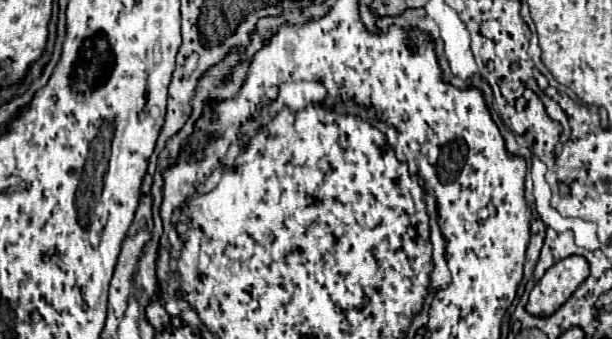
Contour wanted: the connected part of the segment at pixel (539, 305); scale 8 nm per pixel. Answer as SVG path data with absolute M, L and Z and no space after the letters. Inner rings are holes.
M569 256L553 264L531 290L527 312L533 316L551 316L589 276L583 256Z

